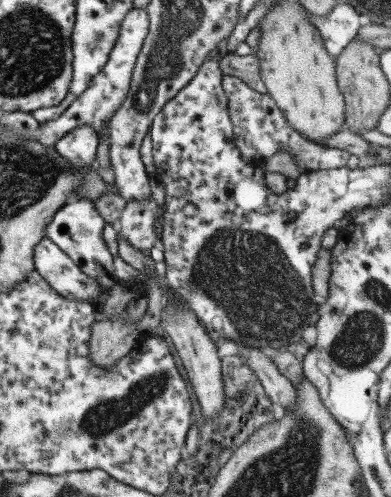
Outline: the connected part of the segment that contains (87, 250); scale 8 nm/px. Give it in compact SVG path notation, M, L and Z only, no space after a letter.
M66 201L48 221L46 229L44 229L44 239L52 239L52 243L56 243L56 247L60 247L70 259L72 263L76 263L80 267L80 271L88 277L92 277L98 285L100 285L100 293L102 293L102 301L104 297L110 295L110 289L114 285L120 285L122 281L114 277L114 267L112 267L112 255L104 245L102 239L102 229L106 227L106 223L102 221L102 217L94 211L94 203L92 201Z

